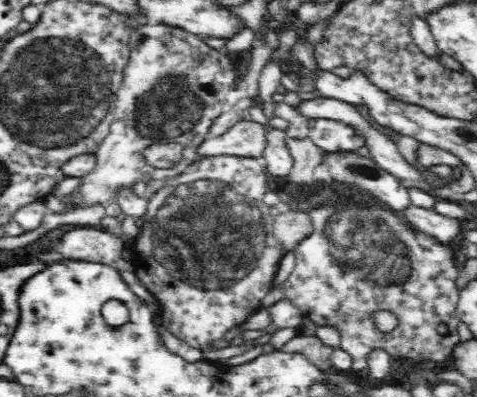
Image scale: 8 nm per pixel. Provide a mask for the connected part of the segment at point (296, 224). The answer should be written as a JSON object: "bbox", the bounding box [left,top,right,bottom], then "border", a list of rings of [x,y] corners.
{"bbox":[272,209,314,251],"border":[[[283,209],[275,216],[275,223],[272,225],[275,232],[275,239],[285,251],[293,250],[314,230],[313,220],[310,212],[294,211]]]}

